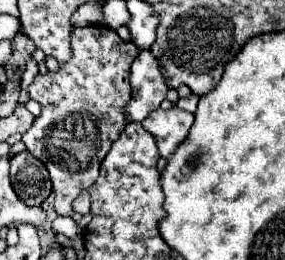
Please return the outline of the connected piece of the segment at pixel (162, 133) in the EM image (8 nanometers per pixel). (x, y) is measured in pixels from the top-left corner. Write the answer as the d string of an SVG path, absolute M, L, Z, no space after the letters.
M170 108L170 110L154 110L142 126L154 136L158 152L162 158L168 158L174 148L188 136L188 130L192 126L194 116L180 110L180 108Z

